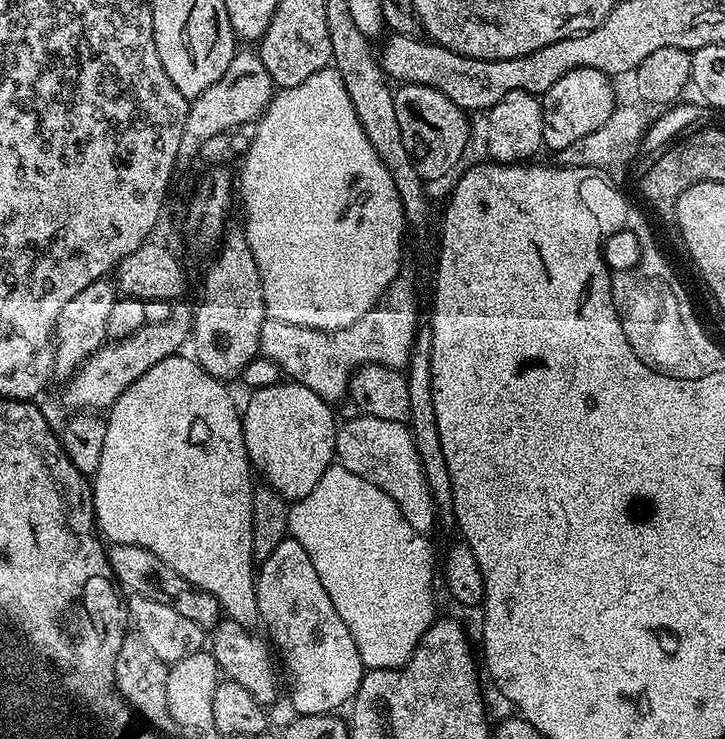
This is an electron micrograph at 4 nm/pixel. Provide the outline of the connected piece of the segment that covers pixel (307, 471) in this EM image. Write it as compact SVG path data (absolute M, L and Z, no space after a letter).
M277 382L265 388L255 389L251 393L248 405L243 405L240 421L242 434L246 442L246 454L253 469L264 475L263 483L272 488L286 502L295 502L306 498L314 486L318 486L318 478L326 474L326 470L336 455L336 431L338 419L332 413L333 405L322 399L314 390L295 382Z

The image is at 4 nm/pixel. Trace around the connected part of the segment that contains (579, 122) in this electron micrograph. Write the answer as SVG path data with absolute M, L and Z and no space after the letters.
M593 68L570 70L550 90L546 90L540 101L542 126L544 127L543 147L559 150L570 146L577 138L598 130L610 118L610 114L618 107L616 92L612 89L613 77Z

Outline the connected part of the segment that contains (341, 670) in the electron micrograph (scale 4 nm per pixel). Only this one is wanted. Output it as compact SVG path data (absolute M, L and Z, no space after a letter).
M286 538L274 546L270 558L255 573L256 597L260 611L259 623L268 626L272 640L284 659L288 684L292 687L294 712L301 715L330 714L356 695L365 674L365 666L346 630L346 622L338 618L330 594L322 590L318 570L310 562L310 554L298 542Z

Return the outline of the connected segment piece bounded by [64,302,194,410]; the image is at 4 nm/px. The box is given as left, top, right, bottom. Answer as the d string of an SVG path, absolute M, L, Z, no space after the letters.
M176 302L172 305L170 318L166 322L148 324L134 334L115 342L105 343L96 349L71 376L67 377L64 388L64 400L72 410L107 410L128 387L150 366L158 366L162 358L170 358L189 343L192 331L193 305Z

